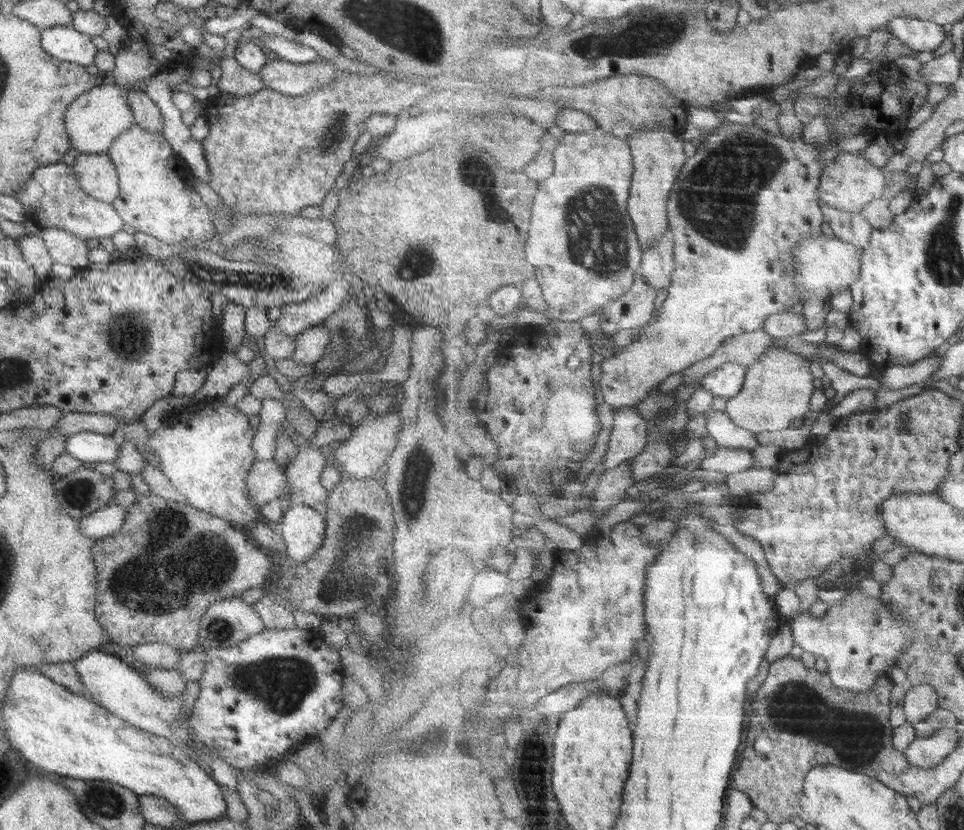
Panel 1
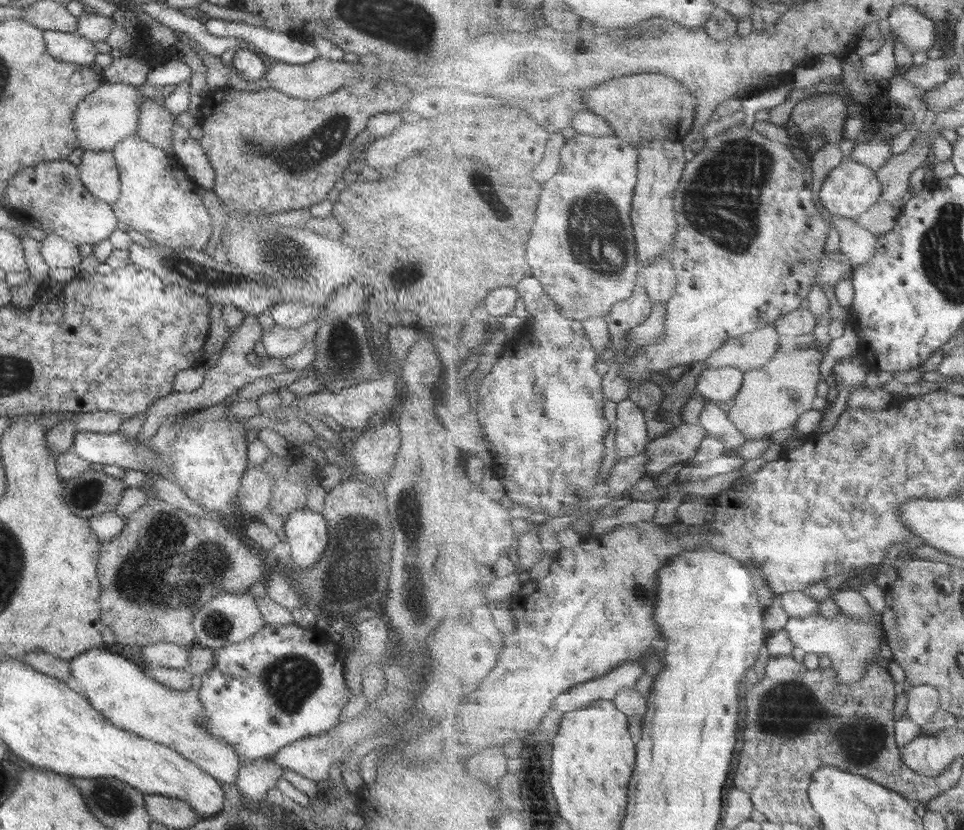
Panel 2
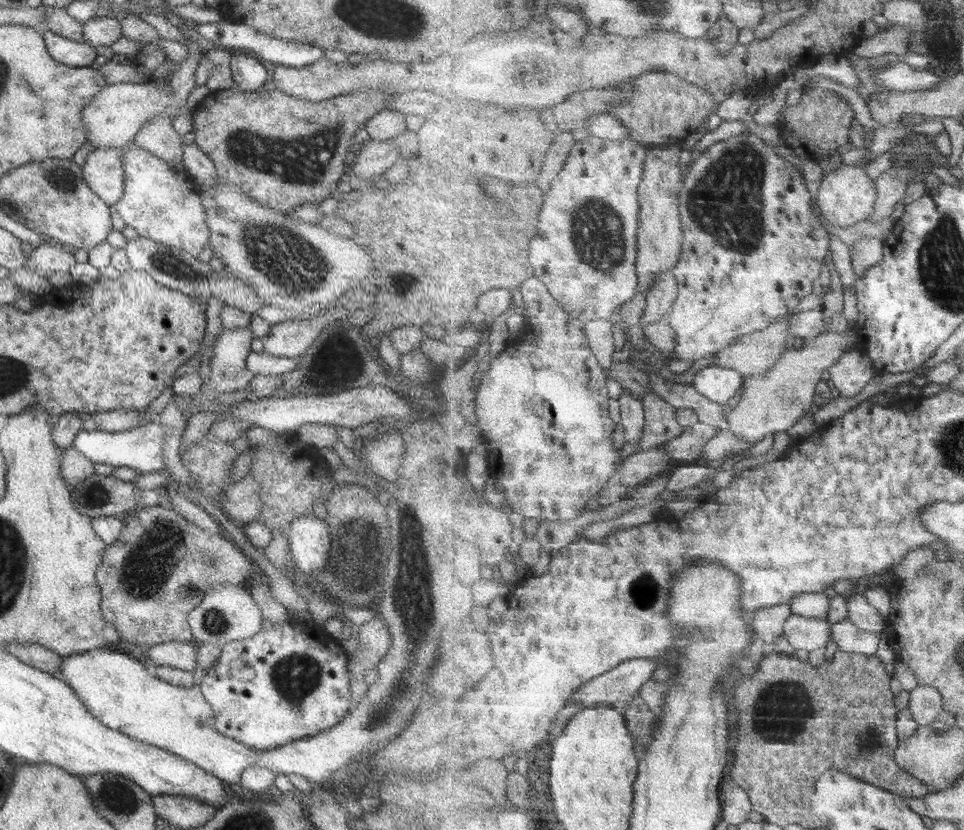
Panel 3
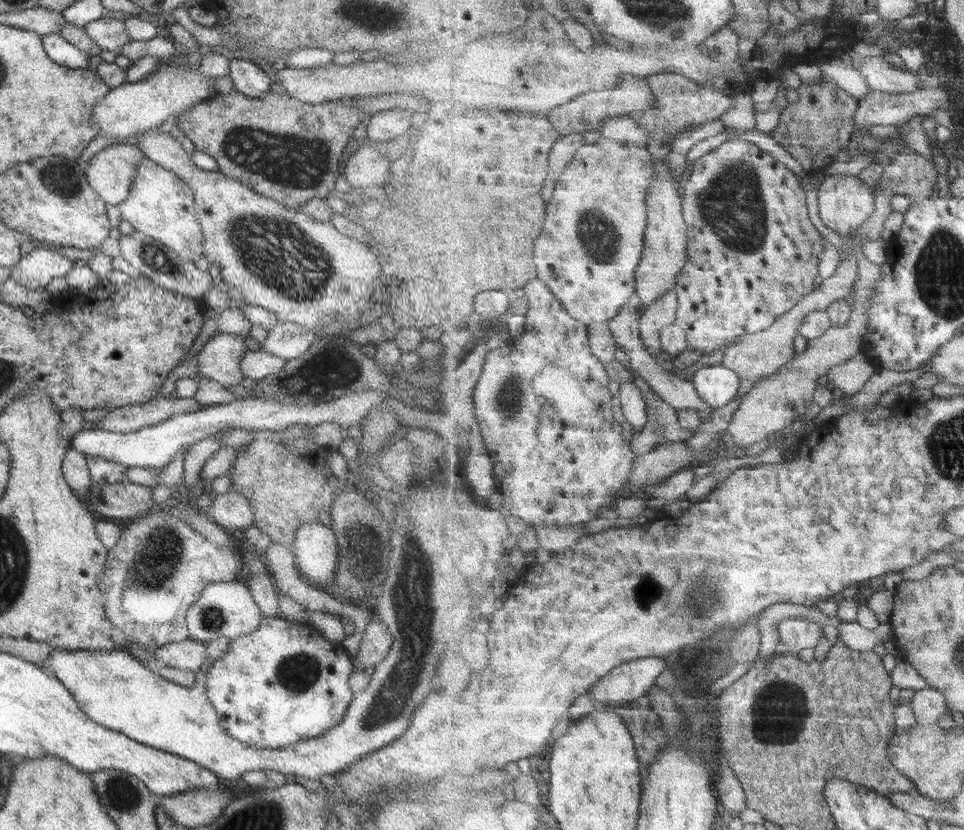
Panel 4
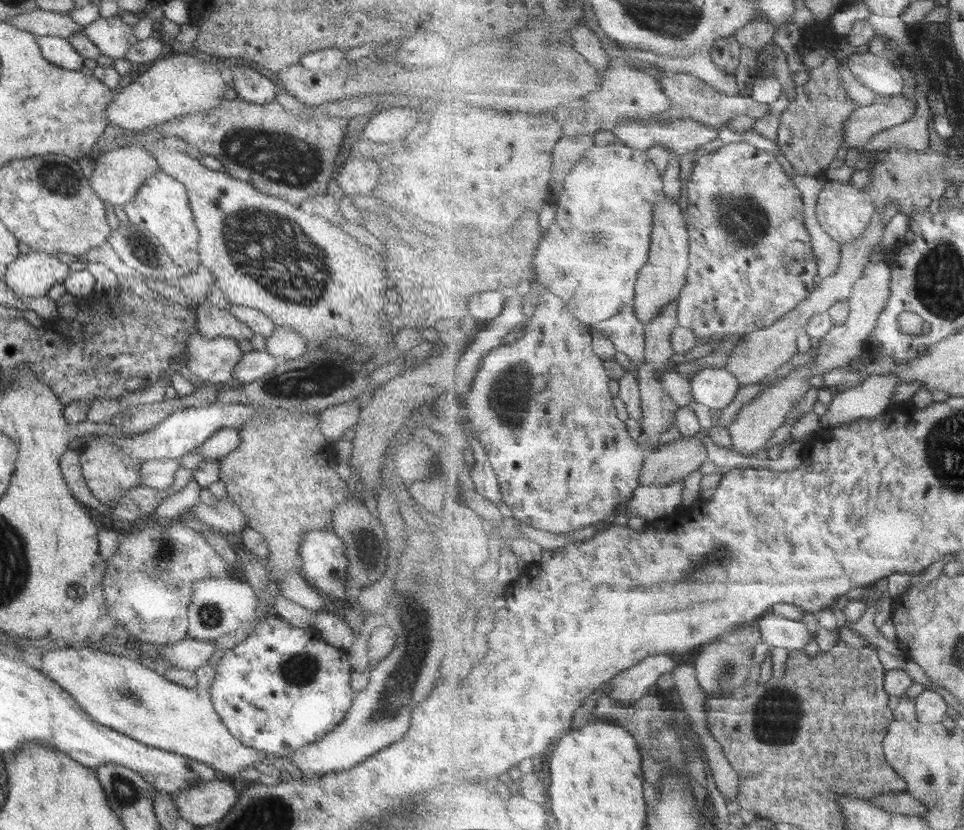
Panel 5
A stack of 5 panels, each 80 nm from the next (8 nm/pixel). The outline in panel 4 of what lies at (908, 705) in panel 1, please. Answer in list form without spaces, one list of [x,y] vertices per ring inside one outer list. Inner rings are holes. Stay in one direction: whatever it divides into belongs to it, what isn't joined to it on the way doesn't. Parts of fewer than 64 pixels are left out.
[[[933,687],[916,691],[912,698],[911,706],[918,724],[935,724],[941,720],[941,716],[948,712],[948,702],[945,695]]]

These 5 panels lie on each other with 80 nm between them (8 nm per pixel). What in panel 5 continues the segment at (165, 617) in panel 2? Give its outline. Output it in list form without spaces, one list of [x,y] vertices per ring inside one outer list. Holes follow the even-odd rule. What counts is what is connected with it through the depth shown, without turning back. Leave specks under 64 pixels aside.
[[[185,519],[174,520],[170,522],[162,522],[161,521],[151,521],[151,523],[146,523],[144,528],[141,528],[139,531],[129,532],[125,535],[121,534],[121,537],[118,542],[118,547],[113,552],[113,555],[109,557],[106,561],[106,569],[103,573],[101,579],[102,591],[105,597],[106,605],[108,606],[106,609],[108,610],[109,616],[112,619],[115,619],[117,624],[123,625],[123,628],[131,634],[135,640],[141,640],[141,642],[149,642],[149,644],[158,645],[171,645],[175,641],[181,640],[183,638],[187,638],[187,629],[188,622],[186,617],[187,612],[187,603],[191,598],[191,591],[193,585],[200,580],[206,578],[221,578],[227,577],[225,575],[226,571],[229,571],[230,567],[227,566],[226,562],[219,557],[219,554],[211,547],[206,541],[205,537],[200,532],[199,528],[195,525],[190,525]]]

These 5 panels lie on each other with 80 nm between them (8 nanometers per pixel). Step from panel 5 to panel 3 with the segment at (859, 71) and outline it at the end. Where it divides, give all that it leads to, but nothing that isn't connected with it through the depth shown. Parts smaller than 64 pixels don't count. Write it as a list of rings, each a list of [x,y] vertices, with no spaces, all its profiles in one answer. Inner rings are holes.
[[[899,58],[895,64],[879,70],[875,79],[884,90],[899,92],[927,90],[941,82],[941,76],[932,69],[913,70],[904,58]]]

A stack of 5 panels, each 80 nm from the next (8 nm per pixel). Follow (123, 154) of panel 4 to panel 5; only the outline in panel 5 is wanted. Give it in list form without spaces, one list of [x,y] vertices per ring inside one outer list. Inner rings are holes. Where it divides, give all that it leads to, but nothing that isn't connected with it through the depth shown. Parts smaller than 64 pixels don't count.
[[[119,146],[105,154],[98,155],[93,163],[93,172],[90,178],[92,191],[103,201],[113,207],[129,204],[137,194],[140,186],[149,178],[158,166],[148,150],[142,146]]]

